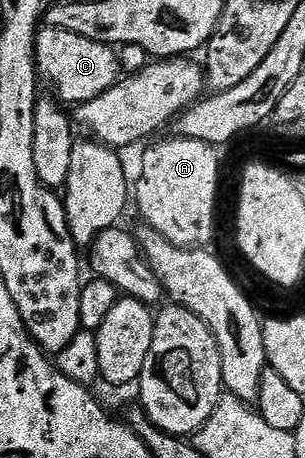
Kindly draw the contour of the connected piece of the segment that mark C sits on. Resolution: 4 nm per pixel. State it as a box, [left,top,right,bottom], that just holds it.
[36,26,122,107]

